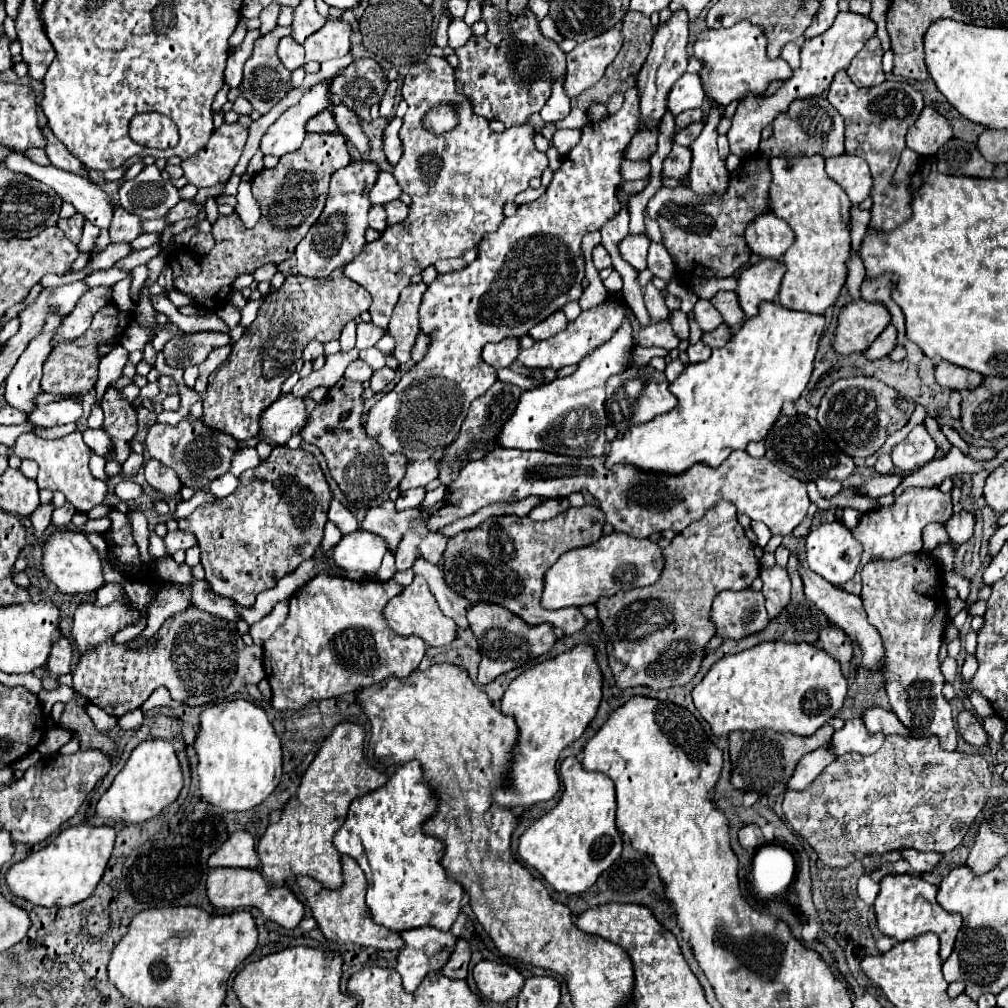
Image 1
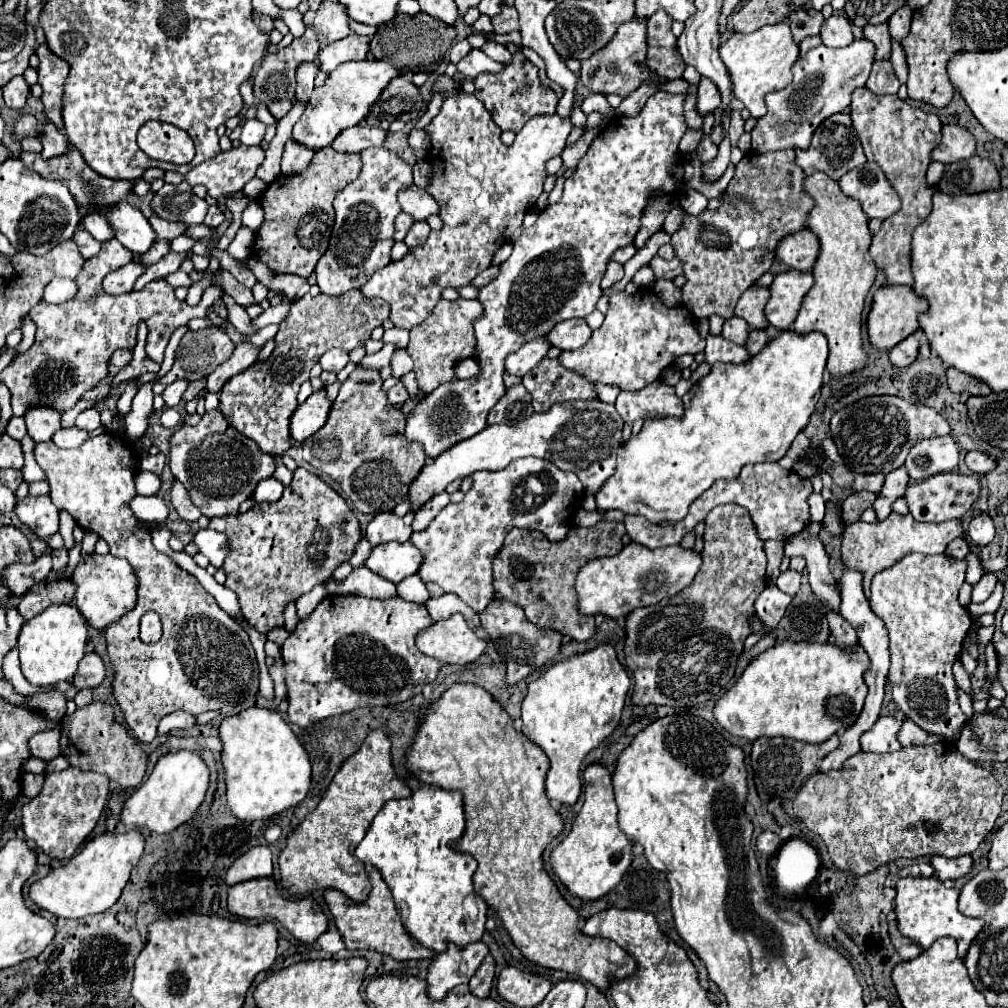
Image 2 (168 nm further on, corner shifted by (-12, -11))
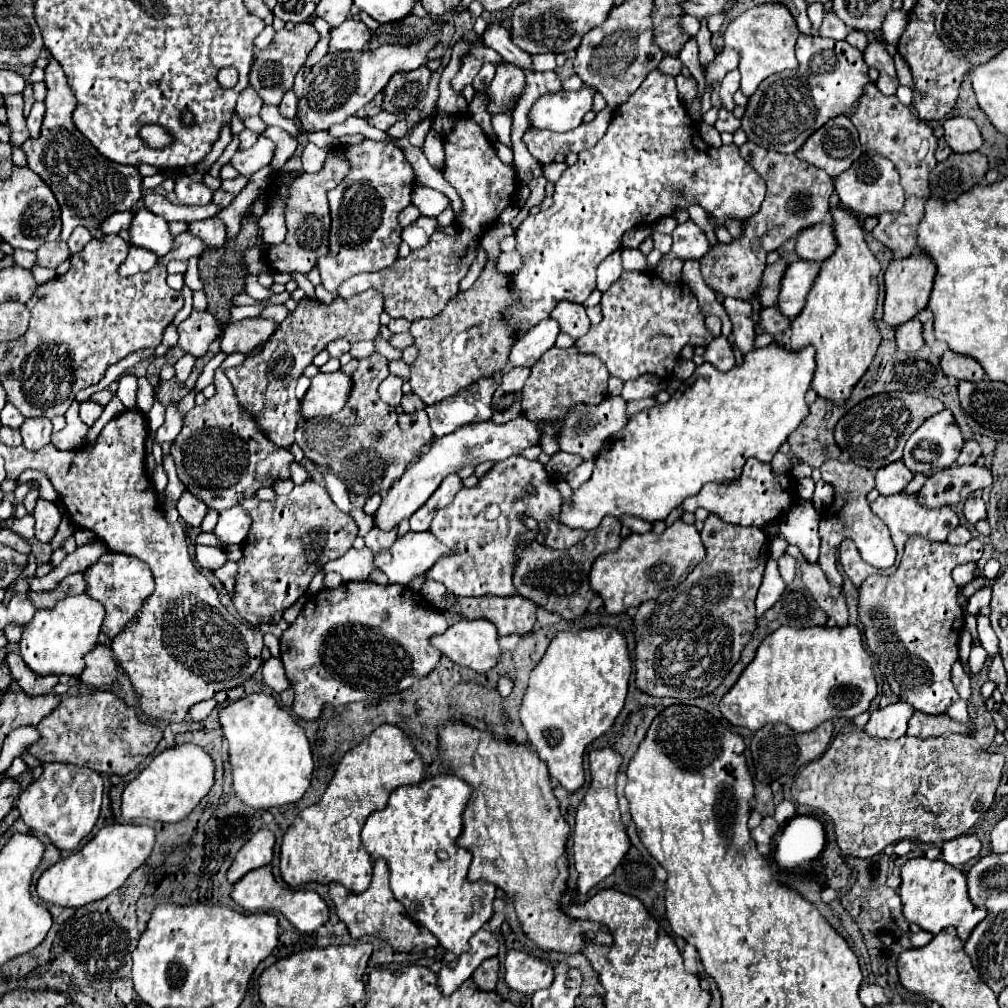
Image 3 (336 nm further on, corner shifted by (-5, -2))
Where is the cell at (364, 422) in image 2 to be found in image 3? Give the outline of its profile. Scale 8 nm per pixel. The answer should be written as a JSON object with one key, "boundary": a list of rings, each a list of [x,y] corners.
{"boundary":[[[372,353],[370,357],[358,359],[358,367],[350,377],[352,389],[342,411],[328,417],[300,421],[296,429],[296,443],[314,465],[320,465],[320,455],[326,457],[328,469],[340,477],[356,497],[368,497],[388,491],[402,477],[402,471],[418,459],[422,447],[432,441],[434,435],[424,411],[406,415],[380,399],[378,385],[388,377],[386,357]]]}

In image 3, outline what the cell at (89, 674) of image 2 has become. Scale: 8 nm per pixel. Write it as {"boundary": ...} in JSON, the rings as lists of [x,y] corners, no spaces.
{"boundary":[[[96,645],[94,651],[90,651],[86,657],[84,657],[84,671],[80,675],[80,679],[86,683],[86,685],[92,685],[92,687],[102,687],[102,685],[110,685],[114,679],[116,679],[116,659],[112,657],[112,651],[104,645]]]}

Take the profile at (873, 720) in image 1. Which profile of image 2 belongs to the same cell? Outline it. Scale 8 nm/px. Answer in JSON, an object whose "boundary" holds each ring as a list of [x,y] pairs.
{"boundary":[[[905,720],[903,722],[903,728],[899,732],[899,742],[903,746],[915,746],[915,744],[935,744],[939,742],[941,738],[939,736],[933,736],[929,732],[925,732],[923,728],[919,728],[917,724],[913,724],[913,720]]]}

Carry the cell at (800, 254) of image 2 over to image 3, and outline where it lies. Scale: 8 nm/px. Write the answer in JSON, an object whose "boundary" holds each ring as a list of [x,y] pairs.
{"boundary":[[[818,223],[812,227],[806,227],[798,233],[794,251],[800,259],[806,261],[824,261],[830,257],[836,249],[832,227],[828,223]]]}

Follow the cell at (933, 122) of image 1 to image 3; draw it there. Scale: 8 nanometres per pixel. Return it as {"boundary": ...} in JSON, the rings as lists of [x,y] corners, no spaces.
{"boundary":[[[952,117],[942,123],[944,141],[954,153],[970,153],[982,147],[982,137],[970,117]]]}

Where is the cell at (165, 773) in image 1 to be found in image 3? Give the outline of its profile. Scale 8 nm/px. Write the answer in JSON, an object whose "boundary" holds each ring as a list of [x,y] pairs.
{"boundary":[[[182,743],[158,753],[144,771],[126,785],[122,793],[122,817],[126,821],[150,819],[162,823],[178,823],[214,785],[212,757],[194,743]]]}

